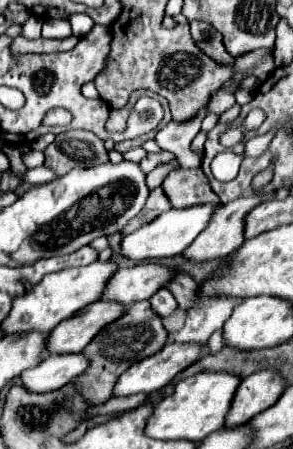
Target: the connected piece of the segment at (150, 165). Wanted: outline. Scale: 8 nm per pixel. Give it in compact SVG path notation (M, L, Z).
M162 151L160 153L148 153L147 156L139 163L142 171L145 174L151 172L154 168L162 163L166 163L173 159L174 155L168 151Z

